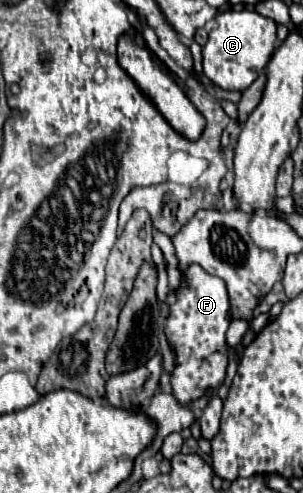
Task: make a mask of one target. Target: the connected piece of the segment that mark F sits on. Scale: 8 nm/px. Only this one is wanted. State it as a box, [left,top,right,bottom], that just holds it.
[164,265,232,405]

